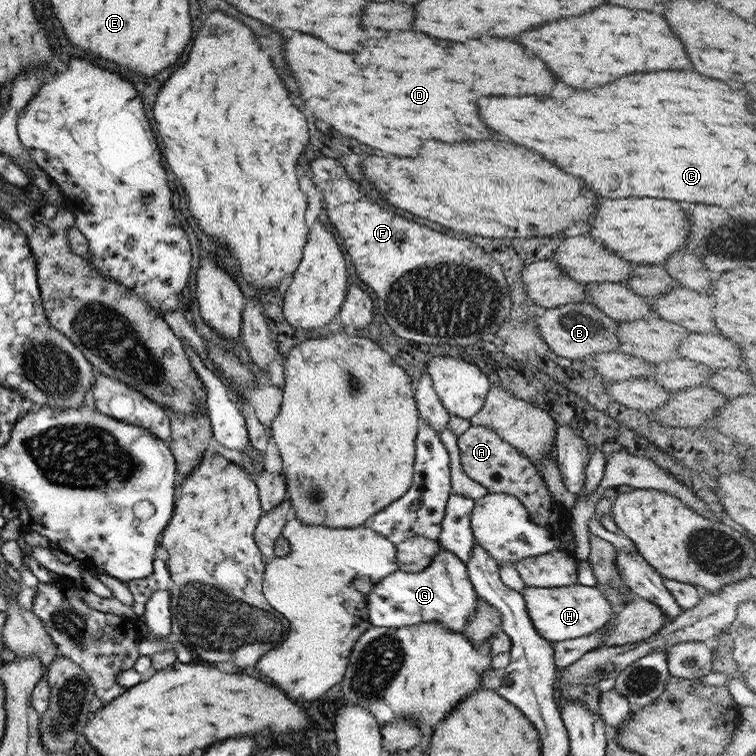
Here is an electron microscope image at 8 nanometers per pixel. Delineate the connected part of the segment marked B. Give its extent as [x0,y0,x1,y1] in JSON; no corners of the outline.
[535,303,620,360]

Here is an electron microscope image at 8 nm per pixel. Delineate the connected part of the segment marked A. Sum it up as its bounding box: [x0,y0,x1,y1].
[456,426,569,538]

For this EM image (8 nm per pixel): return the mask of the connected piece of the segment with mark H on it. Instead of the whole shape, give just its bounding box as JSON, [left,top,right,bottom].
[521,583,614,644]

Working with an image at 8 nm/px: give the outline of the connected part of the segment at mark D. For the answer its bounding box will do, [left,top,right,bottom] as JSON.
[283,28,555,156]

